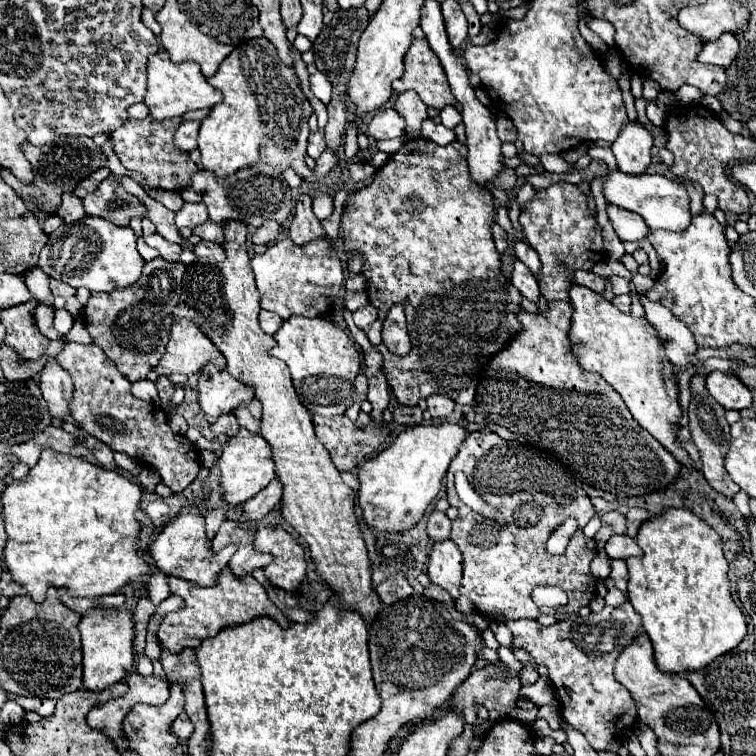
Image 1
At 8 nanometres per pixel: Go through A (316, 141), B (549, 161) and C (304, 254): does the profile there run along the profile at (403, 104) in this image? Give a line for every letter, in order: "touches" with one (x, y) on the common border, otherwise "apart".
A: apart
B: apart
C: apart

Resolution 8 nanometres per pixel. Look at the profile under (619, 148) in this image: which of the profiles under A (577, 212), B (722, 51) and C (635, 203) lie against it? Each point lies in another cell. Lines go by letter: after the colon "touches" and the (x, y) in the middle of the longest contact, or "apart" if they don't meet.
A: apart
B: apart
C: touches (629, 173)

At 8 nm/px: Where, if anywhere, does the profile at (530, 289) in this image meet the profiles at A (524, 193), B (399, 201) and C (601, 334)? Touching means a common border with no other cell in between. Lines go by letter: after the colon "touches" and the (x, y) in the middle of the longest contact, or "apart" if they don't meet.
A: apart
B: touches (515, 287)
C: apart

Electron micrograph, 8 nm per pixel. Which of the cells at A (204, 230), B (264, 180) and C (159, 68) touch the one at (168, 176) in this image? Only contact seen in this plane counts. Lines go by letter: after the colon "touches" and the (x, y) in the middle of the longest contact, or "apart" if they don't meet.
A: apart
B: touches (192, 175)
C: touches (164, 119)

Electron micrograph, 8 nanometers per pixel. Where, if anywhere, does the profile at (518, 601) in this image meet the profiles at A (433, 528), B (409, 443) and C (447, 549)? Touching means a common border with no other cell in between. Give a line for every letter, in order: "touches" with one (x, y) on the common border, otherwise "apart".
A: touches (450, 528)
B: touches (452, 459)
C: touches (461, 562)

